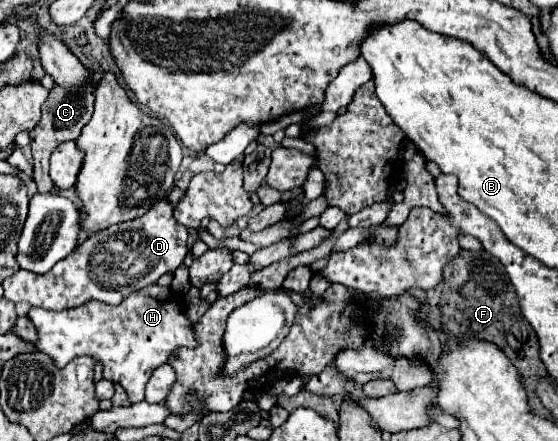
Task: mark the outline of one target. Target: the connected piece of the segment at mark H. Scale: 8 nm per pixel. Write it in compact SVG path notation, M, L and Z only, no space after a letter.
M148 286L130 294L122 304L110 306L90 300L68 310L30 310L30 318L38 330L36 350L54 358L56 366L66 366L76 356L92 356L104 364L104 378L122 384L130 402L144 400L144 386L154 368L162 366L170 352L178 346L196 346L192 324L188 322L180 302L182 296L172 288Z

